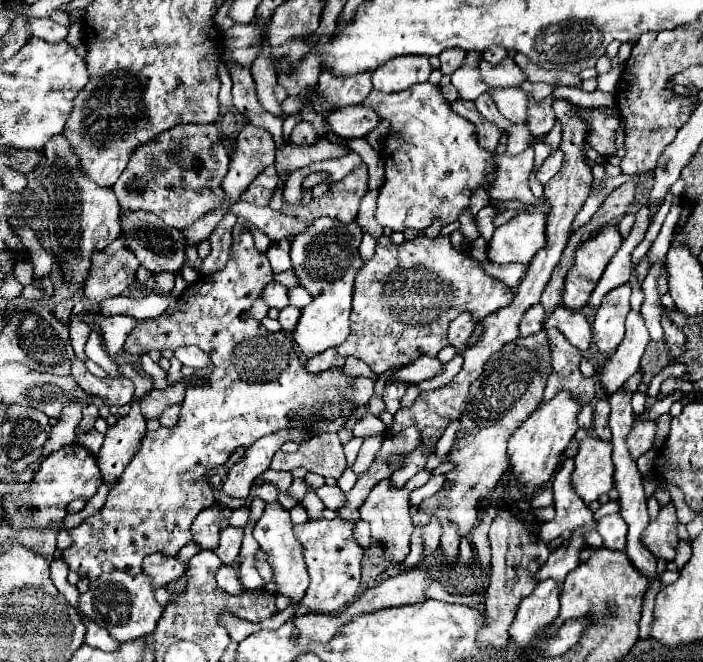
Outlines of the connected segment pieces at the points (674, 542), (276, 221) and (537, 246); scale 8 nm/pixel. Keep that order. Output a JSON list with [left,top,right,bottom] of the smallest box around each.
[[642,504,678,560],[228,200,310,242],[488,212,548,264]]

